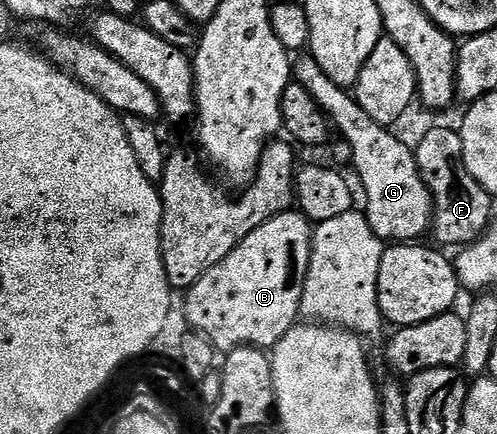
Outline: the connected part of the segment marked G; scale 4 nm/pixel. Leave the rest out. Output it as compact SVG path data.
M311 56L300 57L297 57L294 62L294 80L302 88L306 88L306 92L310 92L316 105L330 119L331 125L335 129L336 126L340 129L339 137L350 144L352 166L357 176L360 177L361 188L364 189L362 210L372 231L382 240L387 240L392 244L412 244L423 239L420 237L429 233L432 224L432 197L420 175L413 147L407 146L398 135L392 134L396 132L389 127L379 126L374 120L370 120L370 116L366 116L366 112L362 112L362 108L356 103L355 97L345 87L334 84L334 80L330 80L330 76L322 72L322 68Z

